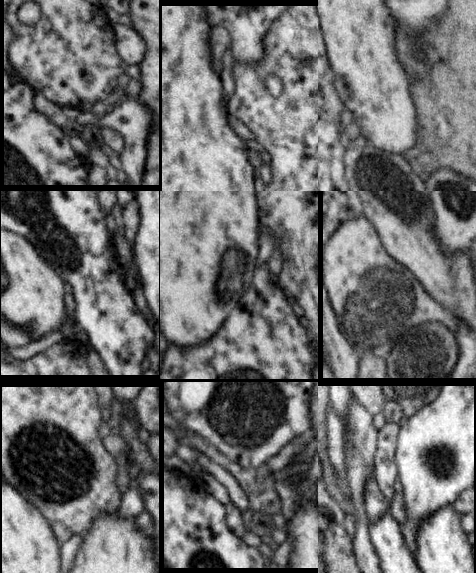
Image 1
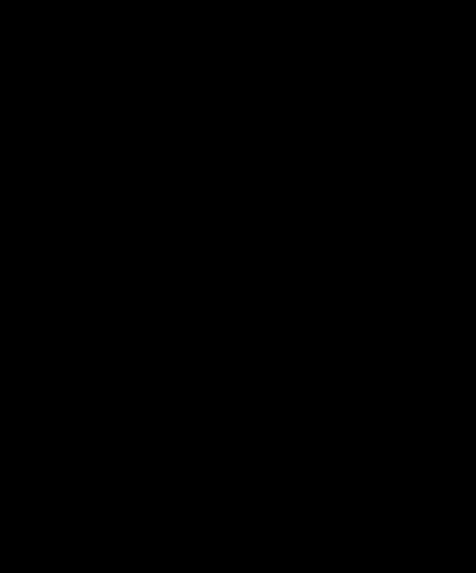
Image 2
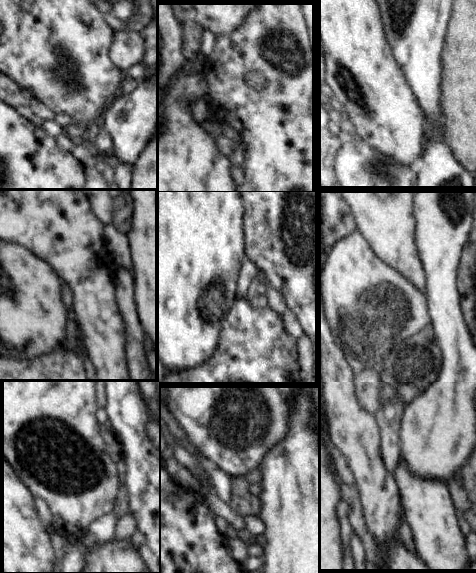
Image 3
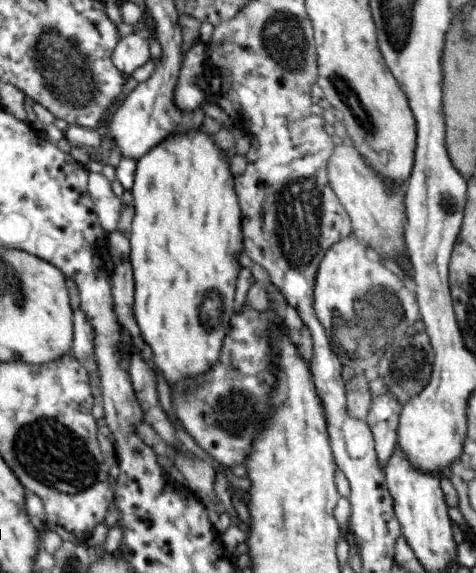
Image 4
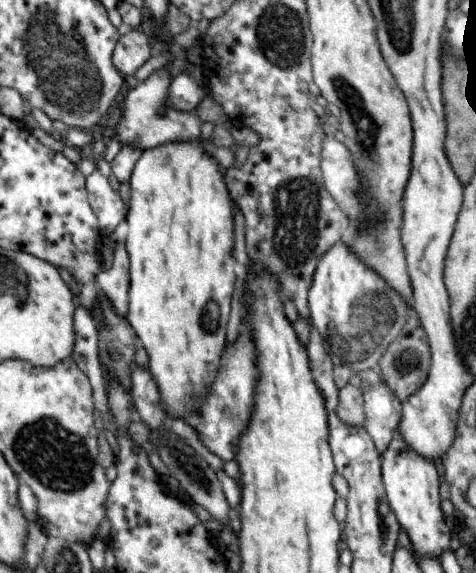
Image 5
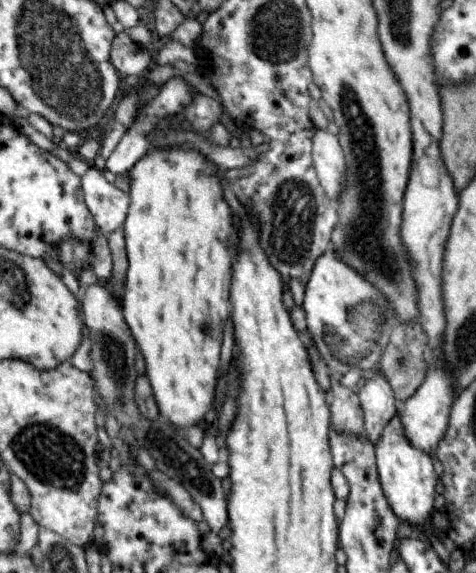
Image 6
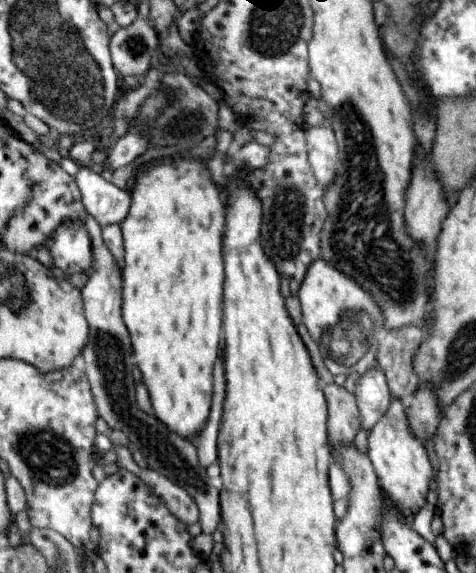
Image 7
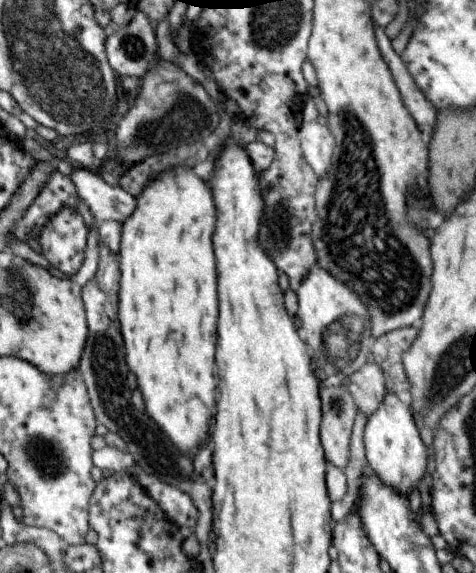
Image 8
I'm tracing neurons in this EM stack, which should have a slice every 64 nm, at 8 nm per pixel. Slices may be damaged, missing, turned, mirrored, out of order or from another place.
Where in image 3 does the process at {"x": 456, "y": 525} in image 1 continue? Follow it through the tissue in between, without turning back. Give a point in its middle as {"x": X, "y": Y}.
{"x": 427, "y": 505}

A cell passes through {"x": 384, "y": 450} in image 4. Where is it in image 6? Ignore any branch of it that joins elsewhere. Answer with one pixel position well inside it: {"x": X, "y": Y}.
{"x": 379, "y": 403}

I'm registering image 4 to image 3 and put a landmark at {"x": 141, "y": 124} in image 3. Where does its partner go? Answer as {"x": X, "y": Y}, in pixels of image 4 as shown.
{"x": 144, "y": 128}

